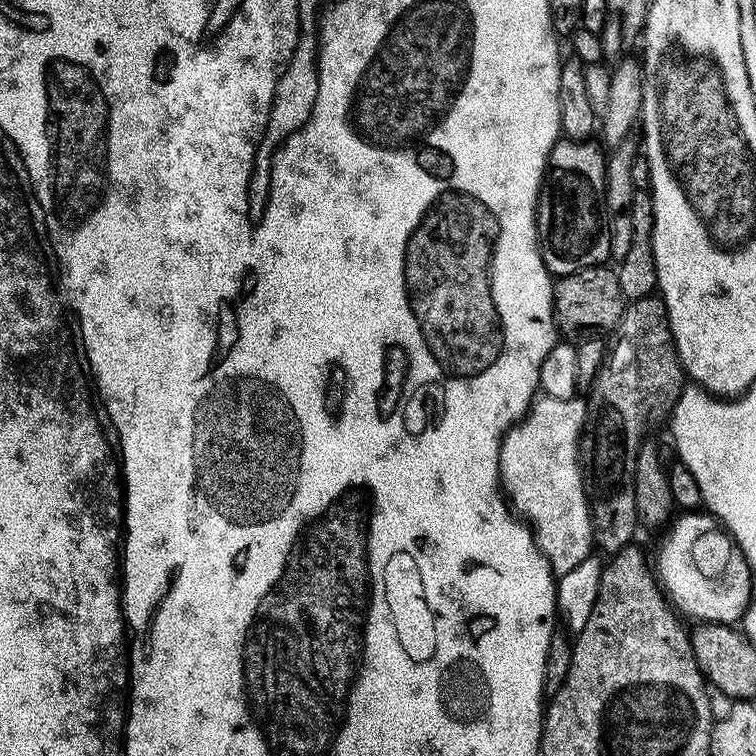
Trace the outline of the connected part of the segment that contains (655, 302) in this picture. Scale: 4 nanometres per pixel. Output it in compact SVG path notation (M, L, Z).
M650 295L631 301L624 309L624 317L620 320L615 336L616 345L613 348L611 345L610 355L601 368L601 376L593 382L590 389L590 396L593 396L597 405L604 403L618 408L616 420L626 422L622 426L626 428L626 454L630 458L626 466L620 466L622 482L606 484L606 502L598 506L598 514L592 514L595 547L601 548L601 553L608 552L607 554L620 552L633 543L632 535L638 529L634 502L634 466L638 450L653 435L652 431L663 420L665 423L671 417L672 407L686 387L686 373L680 365L680 356L676 353L676 343L672 340L668 311L664 308L663 300Z

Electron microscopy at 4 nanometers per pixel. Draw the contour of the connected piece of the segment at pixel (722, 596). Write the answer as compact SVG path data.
M692 510L680 514L680 517L677 515L671 521L667 529L668 537L661 542L656 560L654 556L654 572L677 613L685 617L693 616L696 622L732 626L747 612L749 604L753 603L754 569L748 565L744 552L727 531L715 532L708 528L709 517L700 514Z

